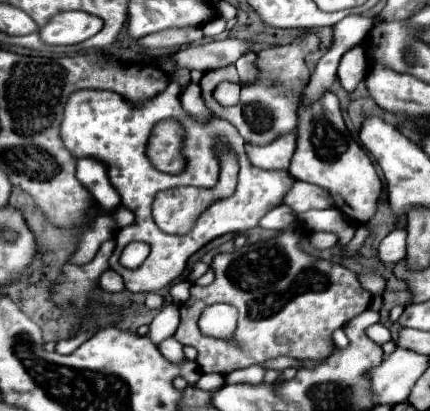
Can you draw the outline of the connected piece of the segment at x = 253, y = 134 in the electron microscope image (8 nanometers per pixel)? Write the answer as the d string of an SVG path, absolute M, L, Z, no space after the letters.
M299 29L299 35L292 43L283 45L283 47L269 47L258 53L257 59L268 59L268 79L259 79L253 85L245 85L241 89L241 101L233 107L219 105L213 99L213 89L223 81L231 81L231 83L237 81L235 65L207 71L199 83L201 95L207 103L207 107L213 111L213 115L235 125L247 143L269 145L275 139L279 139L281 135L287 135L289 131L293 131L297 125L297 103L299 103L303 87L307 85L307 81L311 77L309 69L305 67L305 57L319 49L319 37L317 37L315 29Z

